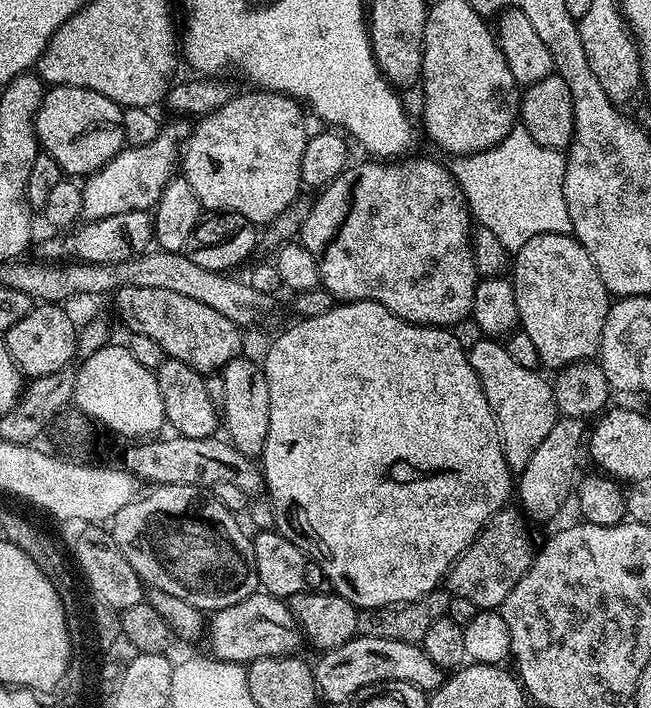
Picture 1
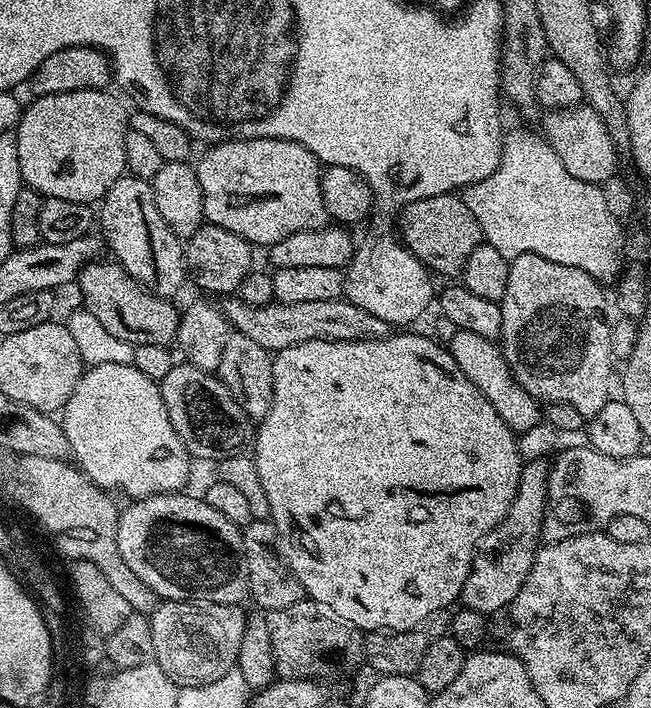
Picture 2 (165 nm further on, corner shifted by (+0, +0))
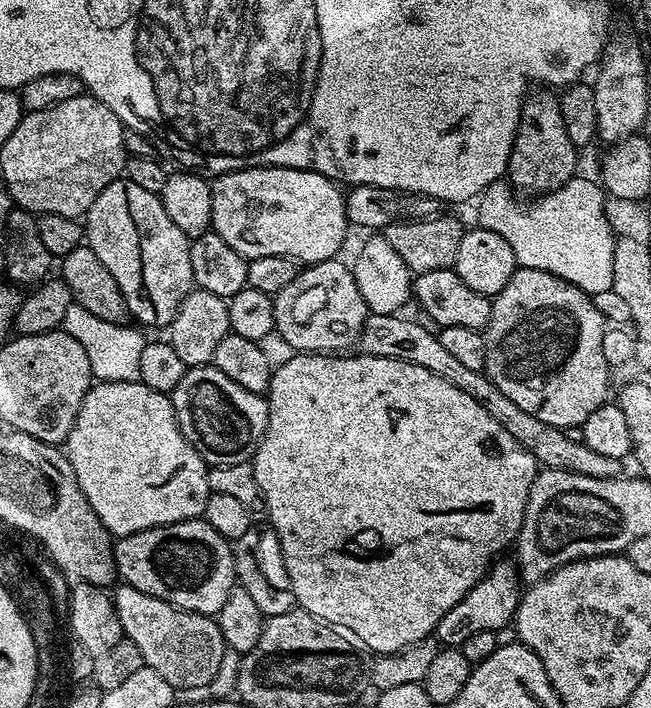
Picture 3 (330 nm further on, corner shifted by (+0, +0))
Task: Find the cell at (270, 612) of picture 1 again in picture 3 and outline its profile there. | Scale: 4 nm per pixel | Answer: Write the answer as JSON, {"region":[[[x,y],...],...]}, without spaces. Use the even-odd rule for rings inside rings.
{"region":[[[121,583],[115,589],[114,599],[116,613],[122,622],[124,635],[130,642],[134,642],[134,646],[138,646],[138,650],[142,650],[142,658],[147,667],[162,674],[162,678],[166,678],[166,682],[170,682],[173,690],[180,690],[180,688],[207,689],[211,685],[212,679],[218,674],[218,666],[226,651],[222,630],[213,617],[175,608],[170,602],[166,602],[162,598],[154,598],[125,583]]]}

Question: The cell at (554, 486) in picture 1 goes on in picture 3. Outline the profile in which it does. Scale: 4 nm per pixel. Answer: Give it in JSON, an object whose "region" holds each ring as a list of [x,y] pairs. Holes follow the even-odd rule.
{"region":[[[496,562],[489,567],[483,578],[475,584],[449,612],[436,623],[435,639],[444,646],[458,646],[470,638],[470,634],[478,634],[478,630],[490,630],[499,633],[516,619],[516,607],[520,604],[522,581],[515,563],[500,564]]]}

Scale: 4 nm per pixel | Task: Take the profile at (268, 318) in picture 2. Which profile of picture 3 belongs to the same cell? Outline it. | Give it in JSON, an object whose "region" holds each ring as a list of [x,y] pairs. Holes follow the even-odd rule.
{"region":[[[369,315],[360,331],[358,348],[365,356],[394,358],[402,362],[426,366],[426,370],[446,378],[446,382],[458,386],[458,390],[462,390],[462,394],[470,394],[470,398],[474,398],[474,402],[478,402],[484,407],[486,414],[490,414],[490,418],[494,418],[494,422],[498,422],[498,426],[503,426],[534,457],[541,469],[566,470],[574,474],[586,474],[590,478],[610,478],[621,475],[621,461],[605,458],[595,450],[590,450],[590,446],[586,446],[584,442],[573,442],[573,440],[567,439],[563,428],[555,428],[546,422],[541,422],[539,418],[534,418],[534,414],[526,414],[526,410],[522,410],[522,406],[514,406],[514,402],[510,402],[510,398],[506,398],[506,394],[502,394],[502,390],[498,390],[498,386],[494,386],[494,382],[487,374],[478,370],[469,370],[462,361],[452,357],[442,347],[439,336],[425,331],[425,327],[418,326],[416,321],[407,315]]]}

